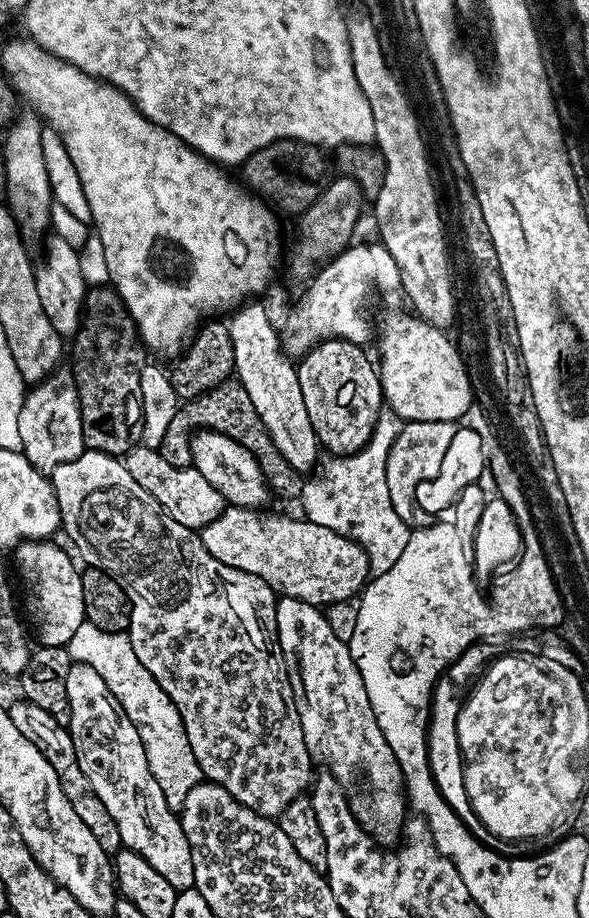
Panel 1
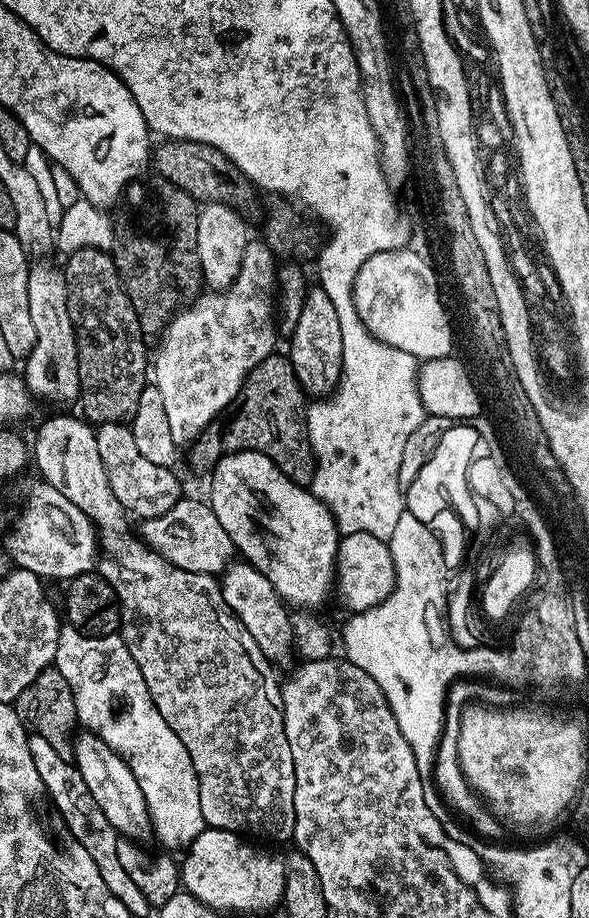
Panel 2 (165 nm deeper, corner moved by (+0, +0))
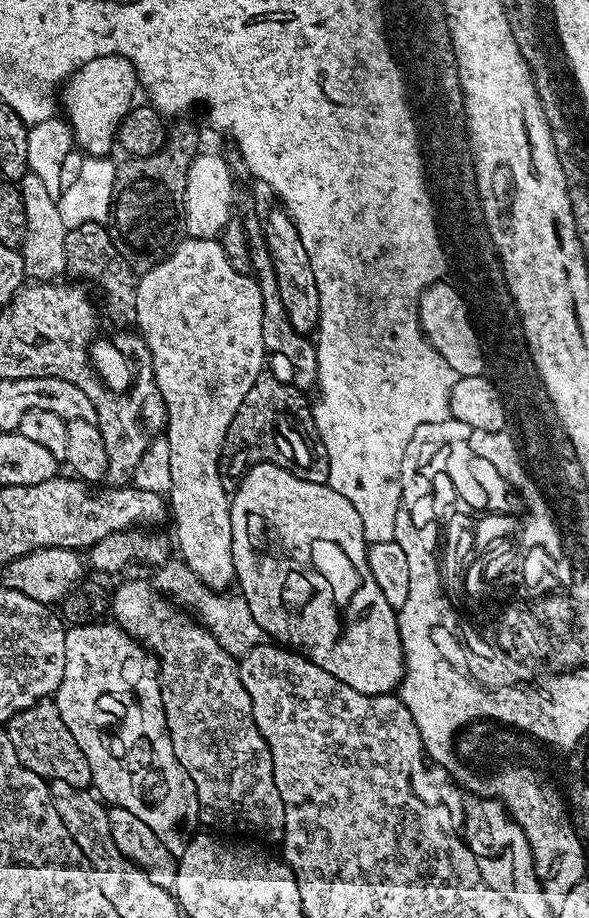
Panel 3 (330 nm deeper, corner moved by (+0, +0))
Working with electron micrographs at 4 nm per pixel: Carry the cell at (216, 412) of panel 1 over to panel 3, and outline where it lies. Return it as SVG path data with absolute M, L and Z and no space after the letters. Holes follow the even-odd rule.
M270 374L260 375L254 386L250 386L250 394L246 394L242 406L238 406L238 414L234 414L230 430L226 430L226 438L222 442L220 477L224 488L235 489L255 464L285 468L306 482L328 483L330 462L326 446L322 446L322 438L316 429L312 404L304 396L307 395L301 389L278 382L278 378Z

